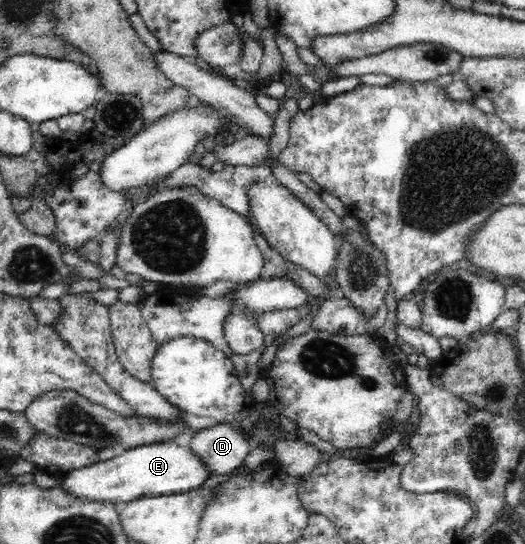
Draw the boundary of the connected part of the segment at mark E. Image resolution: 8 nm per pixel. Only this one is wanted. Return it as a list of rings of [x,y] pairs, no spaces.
[[[170,439],[164,443],[134,447],[108,461],[99,460],[89,467],[72,470],[66,475],[60,474],[57,476],[60,483],[56,486],[67,489],[81,499],[109,501],[120,507],[147,496],[184,494],[200,489],[207,479],[216,474],[193,449],[180,447]]]

